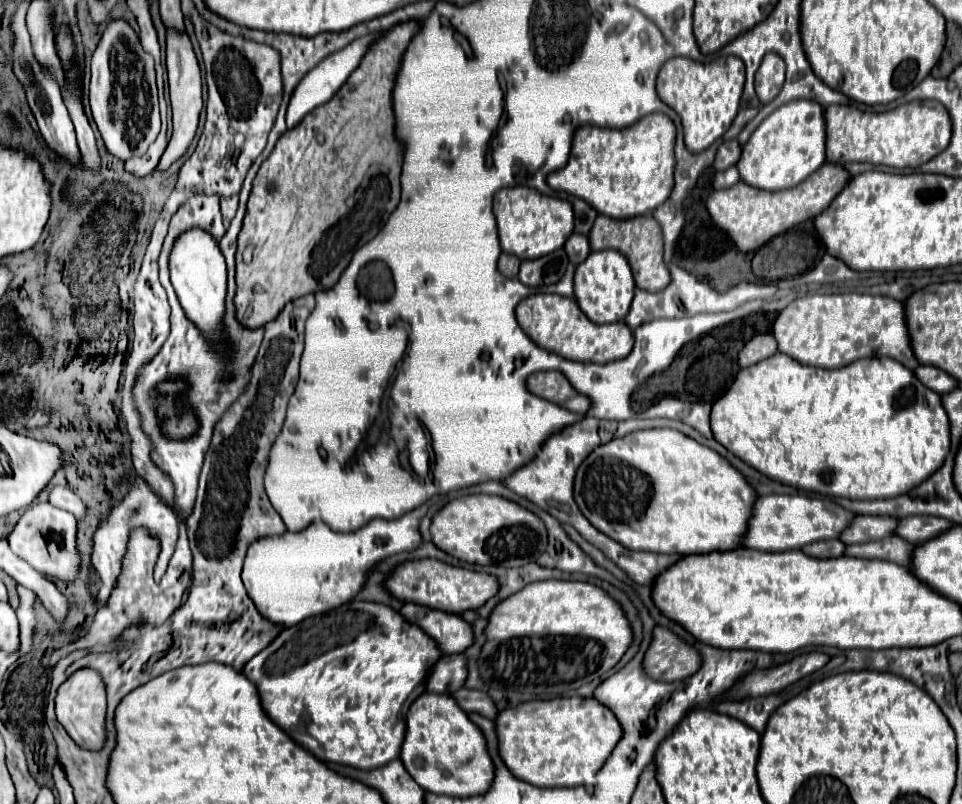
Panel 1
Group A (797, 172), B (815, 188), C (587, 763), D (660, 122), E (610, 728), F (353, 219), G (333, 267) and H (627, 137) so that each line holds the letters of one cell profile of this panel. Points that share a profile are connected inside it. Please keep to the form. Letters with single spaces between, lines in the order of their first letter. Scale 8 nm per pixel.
A
B
C E
D H
F G

